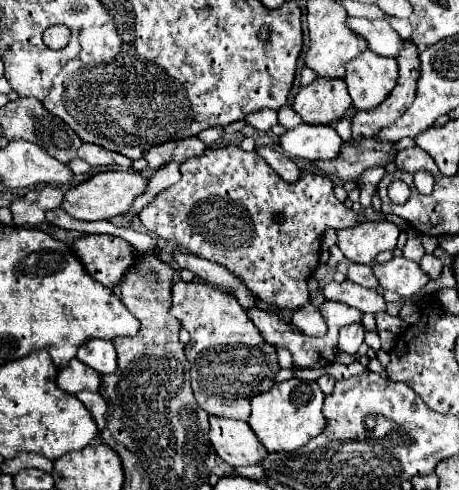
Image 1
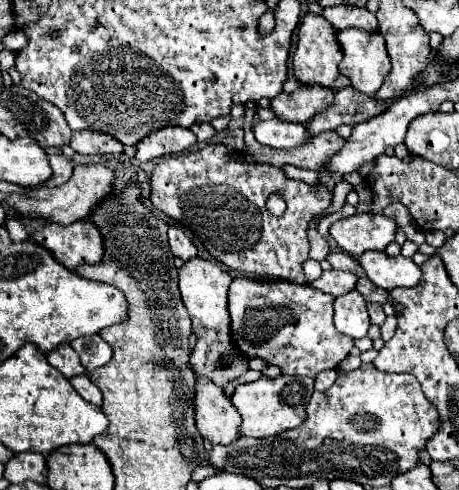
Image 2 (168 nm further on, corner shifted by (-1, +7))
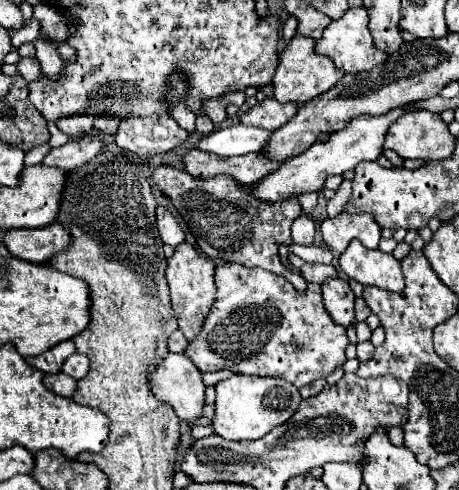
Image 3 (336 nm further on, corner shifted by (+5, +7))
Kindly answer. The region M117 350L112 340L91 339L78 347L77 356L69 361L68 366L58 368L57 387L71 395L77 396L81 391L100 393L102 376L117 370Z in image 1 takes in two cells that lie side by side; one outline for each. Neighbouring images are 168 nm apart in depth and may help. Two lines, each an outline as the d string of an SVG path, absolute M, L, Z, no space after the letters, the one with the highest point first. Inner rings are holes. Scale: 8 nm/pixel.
M91 339L78 347L76 359L89 365L101 376L117 370L117 350L112 340Z
M71 359L68 366L58 368L57 387L71 395L77 396L81 391L100 393L102 387L101 373L79 359Z

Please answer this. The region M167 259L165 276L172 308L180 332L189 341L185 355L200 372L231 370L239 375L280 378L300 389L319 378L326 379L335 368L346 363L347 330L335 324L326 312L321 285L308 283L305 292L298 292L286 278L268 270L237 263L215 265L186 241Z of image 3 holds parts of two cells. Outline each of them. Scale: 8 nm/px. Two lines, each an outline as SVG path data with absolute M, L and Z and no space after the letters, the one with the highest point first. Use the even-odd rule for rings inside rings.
M188 242L180 244L171 258L168 259L165 276L170 291L170 299L179 329L188 341L193 341L204 326L210 308L216 301L217 287L215 284L216 265L207 259L199 249Z
M237 263L216 265L215 284L216 301L197 337L189 341L185 353L200 372L231 370L239 375L280 378L300 389L319 378L326 379L335 368L346 363L347 330L335 324L326 312L321 285L308 283L305 292L298 292L279 274Z

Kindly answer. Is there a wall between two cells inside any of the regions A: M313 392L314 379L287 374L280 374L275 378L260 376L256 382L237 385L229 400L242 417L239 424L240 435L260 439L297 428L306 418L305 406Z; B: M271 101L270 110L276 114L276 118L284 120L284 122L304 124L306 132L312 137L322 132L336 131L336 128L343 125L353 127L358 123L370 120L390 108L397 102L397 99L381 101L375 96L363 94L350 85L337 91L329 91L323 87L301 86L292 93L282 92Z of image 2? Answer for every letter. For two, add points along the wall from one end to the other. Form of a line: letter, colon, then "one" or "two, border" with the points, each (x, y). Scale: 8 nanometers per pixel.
A: one
B: two, border (334, 91), (330, 102), (304, 124)

